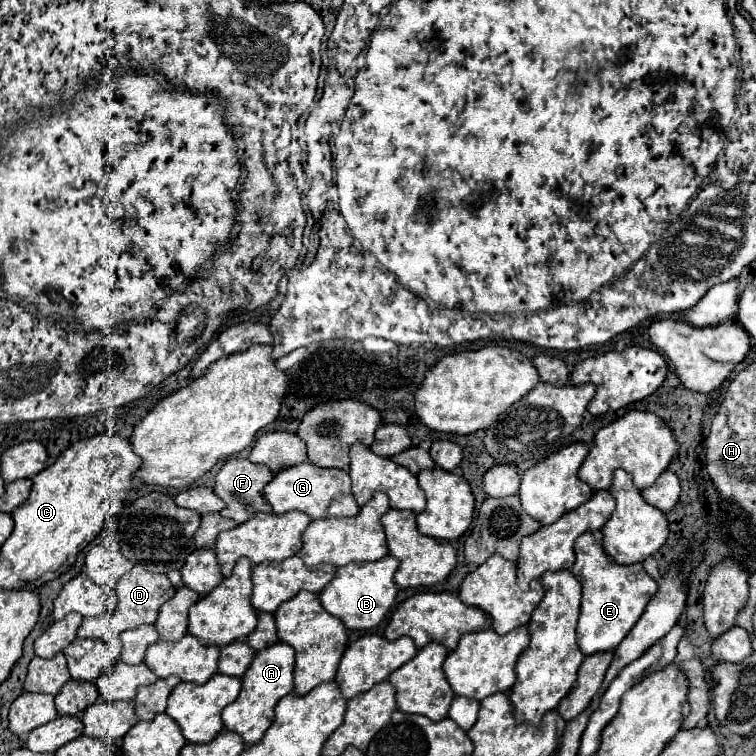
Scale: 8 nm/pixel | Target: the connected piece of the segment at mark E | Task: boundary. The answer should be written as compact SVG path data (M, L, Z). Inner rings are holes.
M585 532L575 542L575 564L571 568L581 582L581 614L577 622L577 644L585 656L605 650L615 650L635 626L647 602L657 592L657 582L643 570L643 564L617 564L603 550L601 532Z

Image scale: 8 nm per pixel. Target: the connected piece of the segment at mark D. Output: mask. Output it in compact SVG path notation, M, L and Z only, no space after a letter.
M135 564L129 570L129 574L125 574L121 578L121 582L117 582L115 594L117 594L117 606L111 612L105 612L105 614L95 616L95 618L83 618L83 624L77 632L79 638L109 640L109 638L119 636L125 630L131 630L131 628L137 628L137 626L143 626L143 624L155 624L161 604L167 602L175 594L175 588L165 574L145 572L141 564Z

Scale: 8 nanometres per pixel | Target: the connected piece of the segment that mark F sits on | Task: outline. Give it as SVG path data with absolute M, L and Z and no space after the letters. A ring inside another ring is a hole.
M231 458L223 464L223 468L219 470L217 478L215 478L215 494L223 498L225 508L219 512L223 518L231 518L237 524L243 524L245 520L249 520L253 514L257 512L271 512L269 502L263 498L263 488L265 484L269 484L273 478L273 472L263 466L263 464L253 464L247 458Z

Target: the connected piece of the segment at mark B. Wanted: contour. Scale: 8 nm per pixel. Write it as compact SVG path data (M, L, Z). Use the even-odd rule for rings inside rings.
M383 556L375 562L353 562L349 566L337 568L333 582L323 590L323 596L319 594L321 606L337 616L345 628L349 630L369 630L381 624L381 620L389 614L399 588L393 582L393 574L397 570L397 558Z

